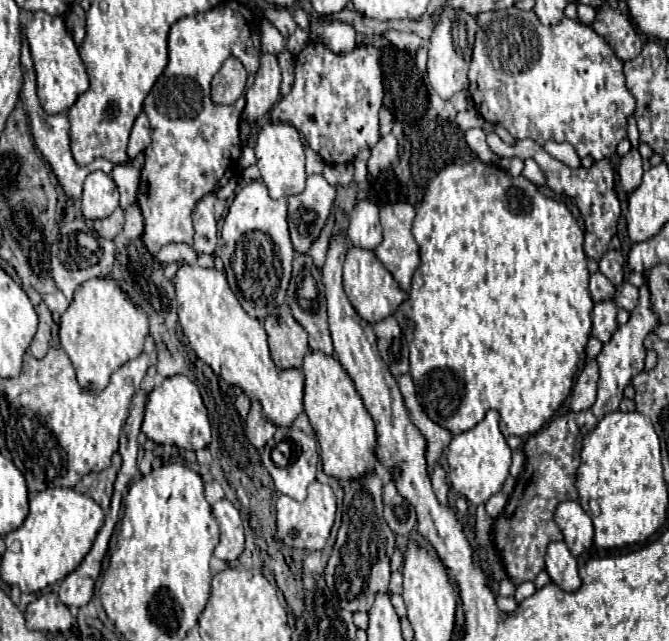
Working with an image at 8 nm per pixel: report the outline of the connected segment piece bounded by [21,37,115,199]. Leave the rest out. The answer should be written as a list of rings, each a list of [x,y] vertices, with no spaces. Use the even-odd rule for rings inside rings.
[[[23,37],[23,49],[21,49],[21,69],[23,69],[23,75],[25,75],[25,83],[23,83],[23,97],[25,97],[25,103],[27,103],[27,115],[29,115],[29,125],[31,125],[31,133],[33,133],[33,139],[35,139],[35,145],[37,149],[43,153],[43,157],[49,161],[49,165],[53,167],[63,191],[69,195],[69,197],[75,197],[79,199],[81,197],[81,189],[83,189],[83,181],[87,179],[89,173],[93,173],[95,169],[101,169],[101,171],[113,171],[113,163],[111,161],[105,161],[105,159],[95,159],[93,163],[89,163],[87,167],[79,167],[75,161],[73,161],[73,155],[71,155],[71,149],[69,149],[69,121],[67,121],[67,115],[63,113],[57,113],[57,115],[49,115],[43,111],[39,99],[37,99],[37,87],[35,87],[35,69],[33,69],[33,61],[31,61],[31,53],[29,53],[29,45]]]

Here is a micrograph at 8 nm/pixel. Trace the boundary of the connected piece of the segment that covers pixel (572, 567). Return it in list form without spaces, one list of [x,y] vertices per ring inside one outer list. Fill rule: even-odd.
[[[563,541],[549,543],[545,553],[545,571],[549,573],[551,581],[563,591],[577,591],[581,585],[581,579],[577,575],[577,561]]]

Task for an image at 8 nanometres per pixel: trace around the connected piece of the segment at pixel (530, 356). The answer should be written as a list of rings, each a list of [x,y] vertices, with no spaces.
[[[471,161],[463,165],[447,165],[437,173],[437,177],[427,185],[425,197],[417,207],[417,217],[413,221],[413,237],[419,243],[421,265],[413,275],[413,287],[409,291],[409,299],[399,307],[395,319],[405,329],[411,351],[411,377],[415,383],[417,399],[425,413],[441,427],[449,429],[453,435],[459,435],[471,427],[475,427],[489,409],[497,409],[501,415],[501,433],[505,437],[519,435],[527,437],[537,433],[563,405],[573,387],[573,373],[577,373],[579,363],[583,361],[585,345],[591,333],[591,309],[593,299],[589,297],[589,271],[587,271],[587,255],[583,251],[583,229],[577,219],[571,215],[565,203],[545,197],[537,191],[537,187],[527,181],[523,175],[511,177],[497,165],[487,165],[481,161]]]

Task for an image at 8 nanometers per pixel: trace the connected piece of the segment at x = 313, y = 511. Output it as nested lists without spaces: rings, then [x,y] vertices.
[[[313,481],[309,485],[309,493],[303,501],[295,501],[287,495],[281,495],[277,499],[277,533],[287,547],[321,551],[329,539],[329,531],[335,521],[335,511],[337,511],[337,499],[335,499],[331,487],[323,485],[319,481]]]

